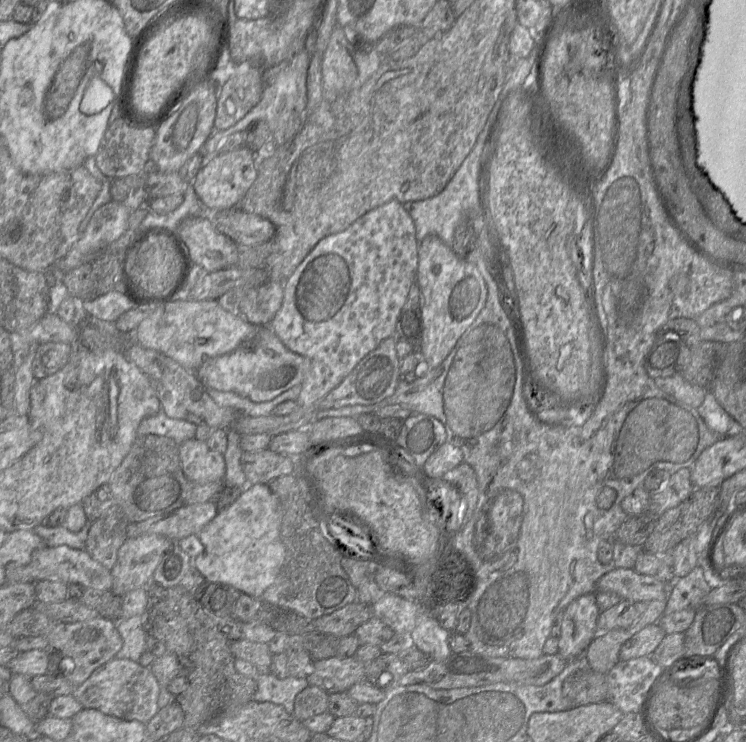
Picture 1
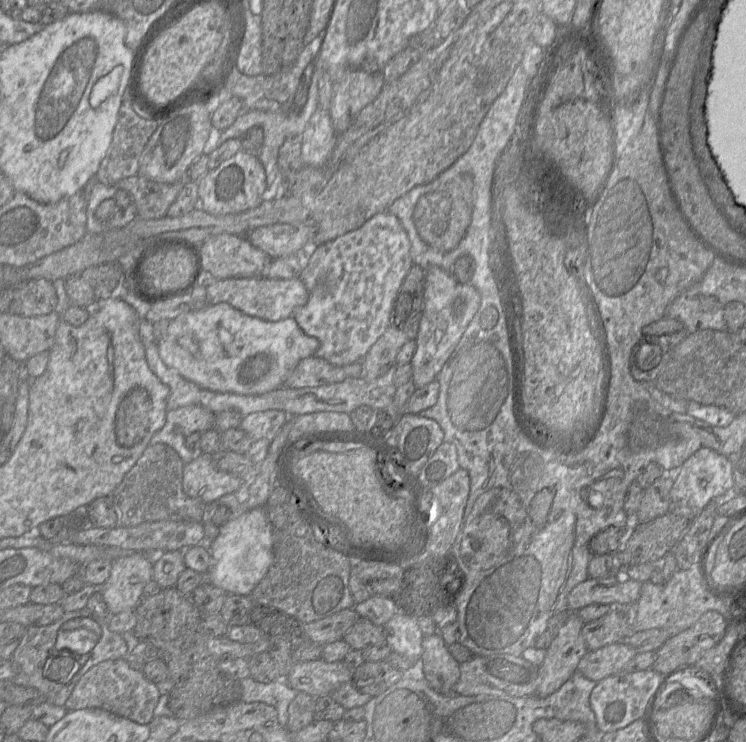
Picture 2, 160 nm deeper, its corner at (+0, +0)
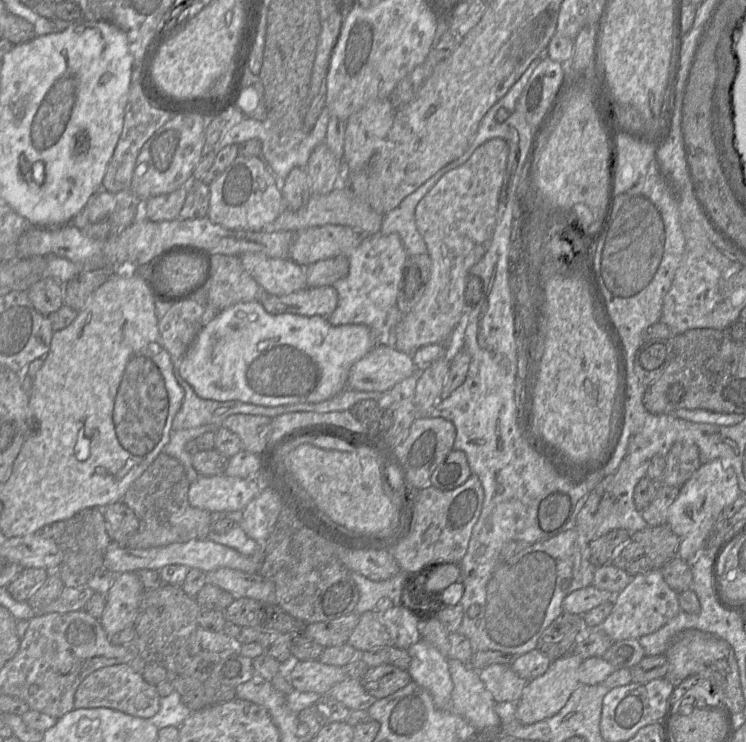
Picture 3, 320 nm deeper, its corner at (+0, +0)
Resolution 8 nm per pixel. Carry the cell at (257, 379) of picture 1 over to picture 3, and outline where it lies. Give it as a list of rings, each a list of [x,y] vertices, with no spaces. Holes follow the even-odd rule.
[[[383,339],[351,367],[347,388],[387,393],[403,379],[418,373],[412,354],[398,351]]]

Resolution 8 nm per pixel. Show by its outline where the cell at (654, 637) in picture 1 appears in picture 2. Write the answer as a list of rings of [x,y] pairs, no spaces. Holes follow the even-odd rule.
[[[621,642],[588,651],[578,665],[578,671],[586,678],[599,682],[618,674],[637,655],[637,650]]]

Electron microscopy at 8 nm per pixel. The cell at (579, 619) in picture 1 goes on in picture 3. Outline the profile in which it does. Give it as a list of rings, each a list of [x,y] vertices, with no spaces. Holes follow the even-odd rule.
[[[571,652],[551,662],[547,671],[527,682],[519,701],[515,704],[516,718],[523,724],[533,724],[557,714],[580,684],[578,669],[583,659]]]

